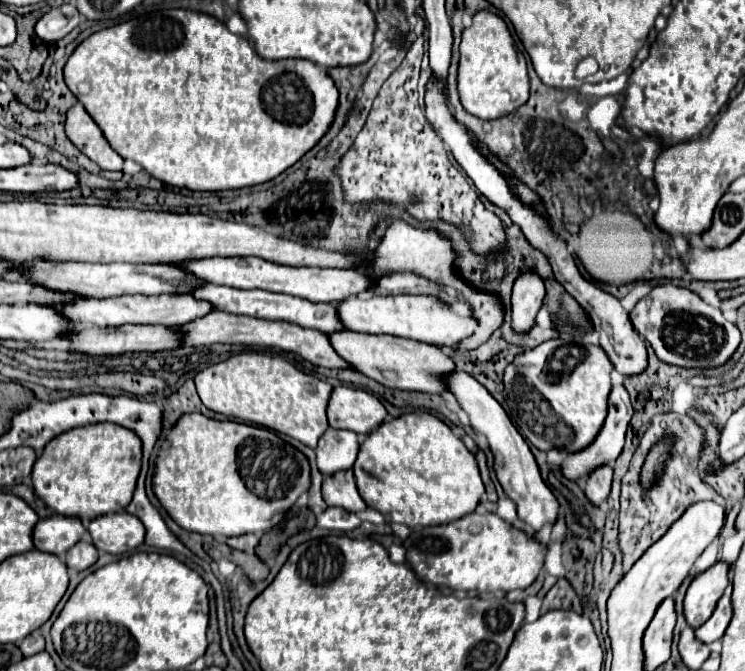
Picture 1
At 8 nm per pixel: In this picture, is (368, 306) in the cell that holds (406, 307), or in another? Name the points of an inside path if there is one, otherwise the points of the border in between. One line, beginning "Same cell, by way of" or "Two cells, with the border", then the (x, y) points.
Same cell, by way of (388, 316)

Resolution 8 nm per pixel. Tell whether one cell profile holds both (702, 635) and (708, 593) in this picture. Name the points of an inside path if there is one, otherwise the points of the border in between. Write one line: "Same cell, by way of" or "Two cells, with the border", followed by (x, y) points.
Two cells, with the border (694, 630), (707, 622), (707, 619), (713, 614), (719, 599), (724, 595), (724, 590), (731, 587)

